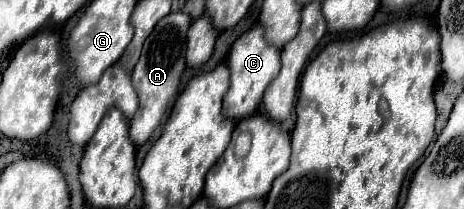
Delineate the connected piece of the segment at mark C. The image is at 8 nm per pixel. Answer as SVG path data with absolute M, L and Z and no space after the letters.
M256 25L234 41L230 55L226 59L226 65L230 69L230 91L226 93L222 115L228 115L230 119L244 119L254 115L254 111L262 101L264 89L280 71L280 49L266 43L262 27Z

